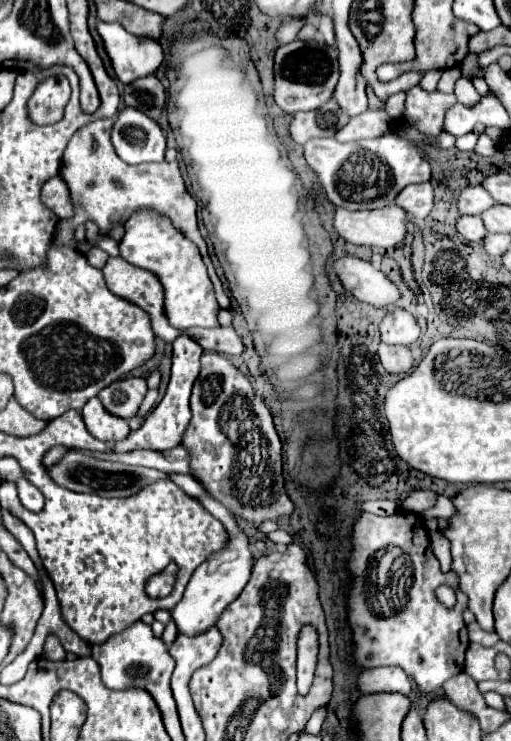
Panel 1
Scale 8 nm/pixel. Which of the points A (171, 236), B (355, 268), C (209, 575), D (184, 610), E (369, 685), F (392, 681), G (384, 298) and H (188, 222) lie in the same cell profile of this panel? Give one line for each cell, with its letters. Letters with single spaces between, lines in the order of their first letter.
A
B G
C D
E F
H

